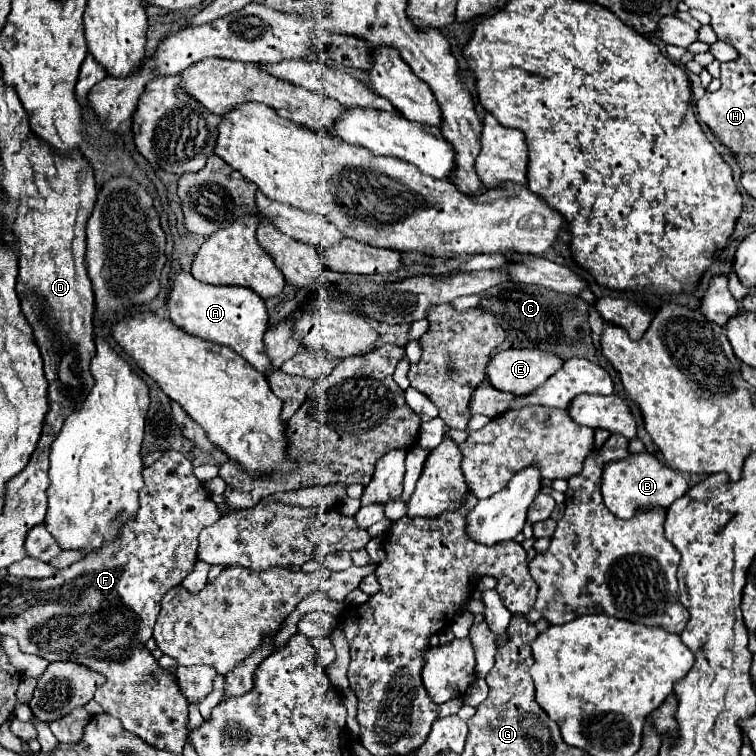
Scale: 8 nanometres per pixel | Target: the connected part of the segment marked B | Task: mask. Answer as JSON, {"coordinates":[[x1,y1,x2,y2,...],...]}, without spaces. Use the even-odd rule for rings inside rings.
{"coordinates":[[636,453,628,455,622,461,608,463,602,475,602,495,604,505,620,519,632,519,636,511,648,511,652,507,668,509,676,499,680,499,688,489,686,479,680,471,674,471,662,465,650,453]]}

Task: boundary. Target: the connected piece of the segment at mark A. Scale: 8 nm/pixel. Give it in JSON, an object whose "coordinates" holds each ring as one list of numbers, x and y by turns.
{"coordinates":[[180,271,176,273,168,301,166,301,168,317,174,325,184,329,186,333,192,333,196,337,202,337,212,343,228,345,238,355,242,355,256,371,268,373,272,371,270,361,264,353,262,335,268,327,268,313,264,307,264,299,256,295,250,289,244,287,230,287,230,285,208,285,194,279,190,273]]}

